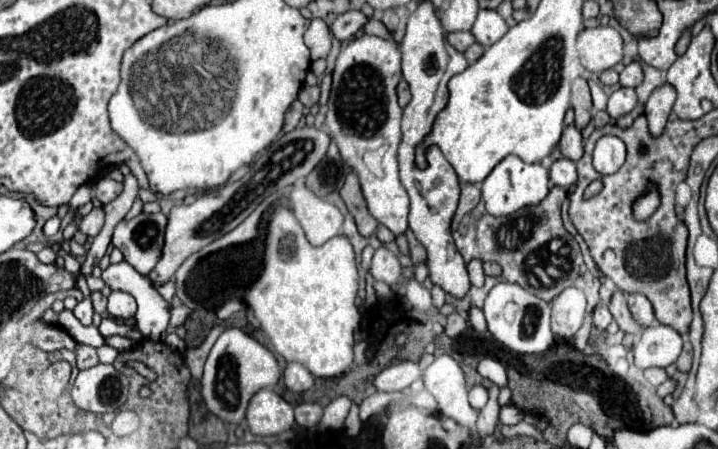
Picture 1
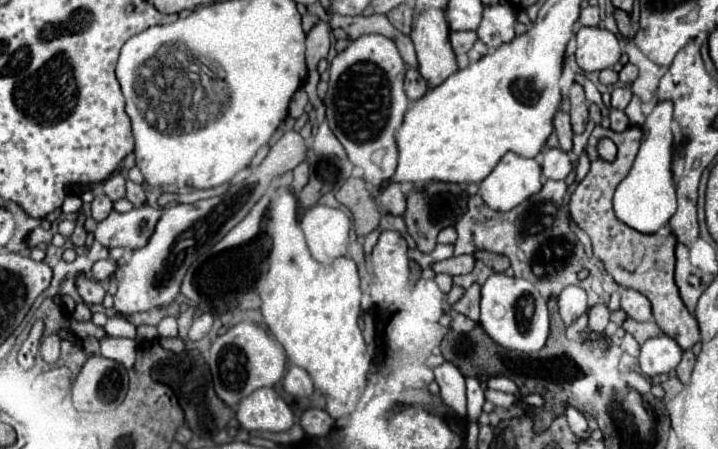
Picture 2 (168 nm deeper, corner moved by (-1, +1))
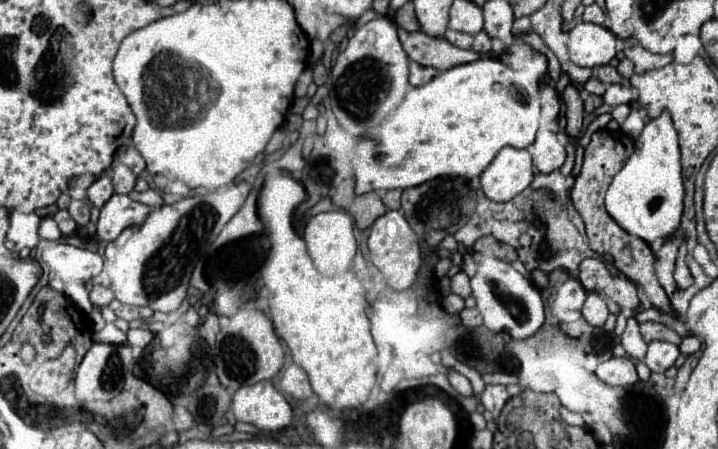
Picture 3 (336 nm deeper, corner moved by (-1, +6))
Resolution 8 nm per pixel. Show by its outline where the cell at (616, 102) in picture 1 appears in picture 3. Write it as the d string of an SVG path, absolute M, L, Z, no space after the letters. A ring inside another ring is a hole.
M614 83L606 89L602 99L604 99L606 105L616 107L616 105L622 105L622 103L632 103L634 95L632 95L632 89L626 83Z

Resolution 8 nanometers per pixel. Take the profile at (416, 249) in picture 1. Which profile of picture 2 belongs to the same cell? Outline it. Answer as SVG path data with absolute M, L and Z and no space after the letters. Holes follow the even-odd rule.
M428 182L422 188L414 188L408 192L408 208L404 214L404 222L408 226L408 234L418 244L420 252L432 252L436 246L436 236L444 226L452 226L458 222L458 218L466 212L468 194L462 184L450 184L450 182Z

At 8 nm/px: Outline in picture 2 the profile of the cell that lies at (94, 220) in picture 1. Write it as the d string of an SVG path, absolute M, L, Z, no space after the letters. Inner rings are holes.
M96 194L92 202L92 218L96 222L102 222L112 212L112 202L106 198L106 194Z

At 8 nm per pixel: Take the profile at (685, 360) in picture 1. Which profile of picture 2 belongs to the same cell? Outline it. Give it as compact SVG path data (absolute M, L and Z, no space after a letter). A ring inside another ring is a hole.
M684 350L682 360L680 360L678 368L676 368L676 376L680 378L680 382L684 382L684 384L690 382L690 374L692 374L692 370L694 370L694 360L696 360L694 352L692 352L692 350Z

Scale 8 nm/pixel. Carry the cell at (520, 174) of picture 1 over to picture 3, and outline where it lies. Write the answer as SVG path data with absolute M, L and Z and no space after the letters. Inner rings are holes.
M502 147L492 163L482 171L480 183L488 199L504 203L522 193L534 175L528 149Z

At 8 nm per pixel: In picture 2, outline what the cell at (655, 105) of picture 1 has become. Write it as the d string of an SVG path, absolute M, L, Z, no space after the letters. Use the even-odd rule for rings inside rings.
M662 100L654 106L654 110L646 116L646 122L642 124L642 146L638 150L638 156L634 160L634 166L630 174L620 182L614 194L614 212L616 216L628 224L630 228L654 234L658 232L676 212L676 186L672 178L672 102Z

